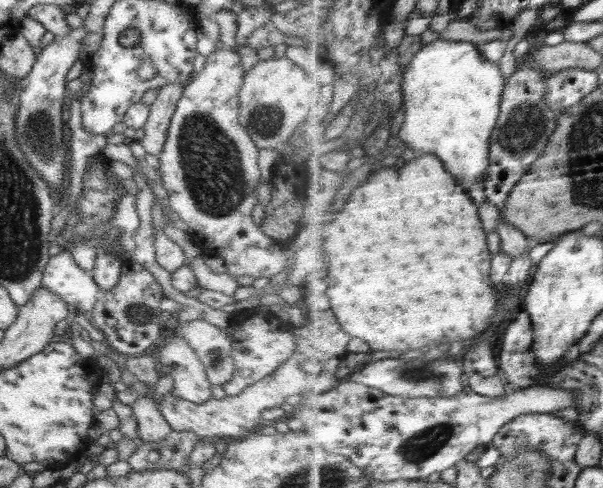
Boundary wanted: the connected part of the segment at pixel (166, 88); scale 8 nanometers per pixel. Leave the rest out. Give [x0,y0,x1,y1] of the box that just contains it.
[140,83,183,156]

